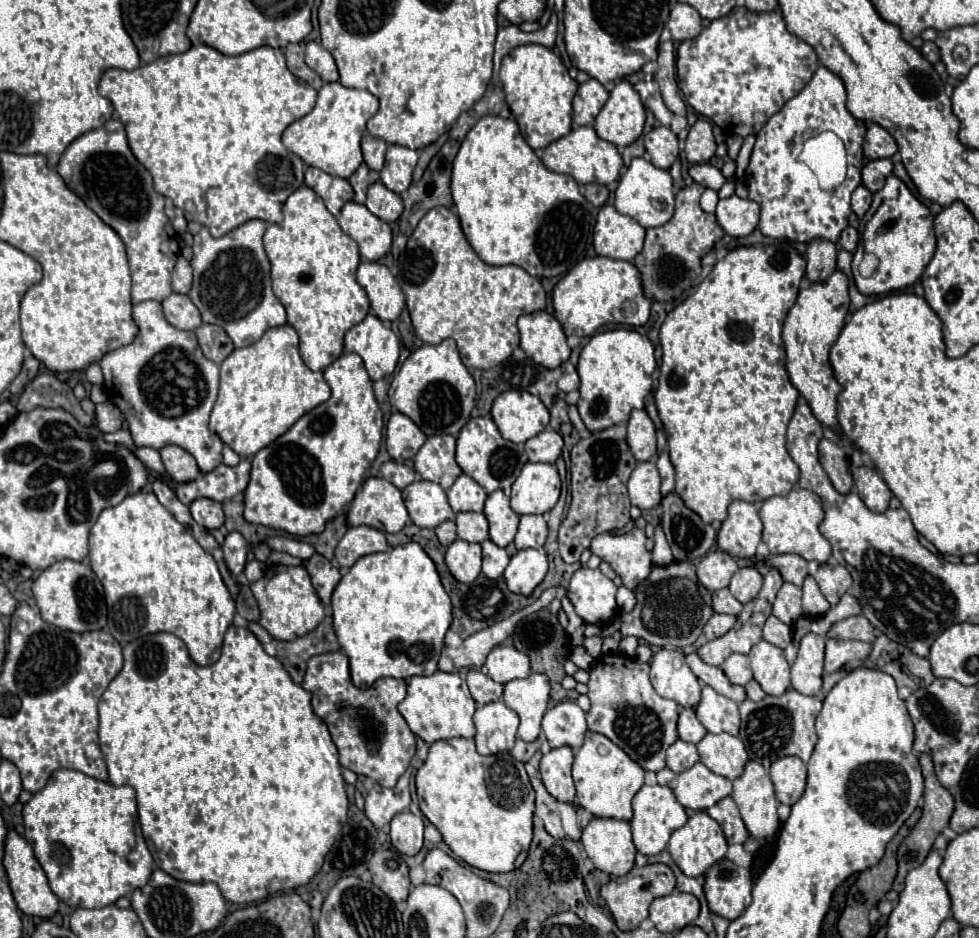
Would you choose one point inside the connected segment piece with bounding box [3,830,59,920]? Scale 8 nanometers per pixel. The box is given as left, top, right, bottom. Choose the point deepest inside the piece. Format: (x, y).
(31, 891)

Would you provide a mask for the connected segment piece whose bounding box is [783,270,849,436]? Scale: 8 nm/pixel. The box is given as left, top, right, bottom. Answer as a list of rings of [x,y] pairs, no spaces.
[[[835,270],[827,280],[813,282],[809,288],[799,292],[797,302],[787,314],[783,324],[783,342],[787,352],[787,372],[791,384],[799,390],[799,394],[809,402],[817,420],[837,432],[841,436],[837,424],[837,394],[841,392],[841,384],[833,376],[833,368],[829,362],[829,350],[841,332],[849,312],[849,292],[847,292],[847,276]]]

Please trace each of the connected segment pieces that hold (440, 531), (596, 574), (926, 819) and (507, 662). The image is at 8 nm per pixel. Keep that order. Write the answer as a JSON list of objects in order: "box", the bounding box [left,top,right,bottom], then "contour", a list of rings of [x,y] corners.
[{"box":[435,522,457,546],"contour":[[[443,522],[443,524],[439,524],[437,528],[435,528],[435,534],[437,534],[437,538],[439,538],[439,542],[443,544],[443,546],[449,546],[453,540],[457,540],[457,532],[455,532],[455,522]]]},{"box":[567,566,617,628],"contour":[[[581,566],[573,574],[567,590],[579,618],[601,628],[609,626],[617,618],[615,594],[617,586],[601,570],[591,570],[587,566]]]},{"box":[893,754,953,892],"contour":[[[921,754],[919,756],[919,762],[921,762],[921,770],[923,770],[923,778],[925,778],[925,796],[923,796],[923,816],[921,820],[917,822],[917,826],[911,830],[911,834],[901,842],[899,846],[899,852],[897,852],[897,858],[899,858],[899,874],[895,878],[895,884],[893,884],[893,890],[901,892],[903,890],[903,882],[905,882],[905,876],[909,870],[921,866],[927,858],[927,854],[931,852],[933,848],[933,842],[935,838],[939,836],[939,832],[949,824],[951,820],[951,814],[953,814],[953,796],[949,794],[949,790],[945,790],[939,782],[937,782],[937,776],[935,776],[935,770],[933,770],[933,762],[929,758],[929,754]]]},{"box":[485,642,531,684],"contour":[[[511,642],[495,646],[489,652],[485,666],[487,674],[499,684],[507,684],[517,678],[527,678],[531,674],[529,656],[519,652]]]}]

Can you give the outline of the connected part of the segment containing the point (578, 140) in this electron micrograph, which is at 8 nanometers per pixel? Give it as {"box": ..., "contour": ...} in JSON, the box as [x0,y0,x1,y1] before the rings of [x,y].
{"box":[543,126,623,184],"contour":[[[575,126],[565,138],[561,138],[545,148],[543,164],[551,172],[573,176],[577,184],[611,184],[619,178],[623,160],[613,144],[601,140],[595,134],[593,126]]]}

